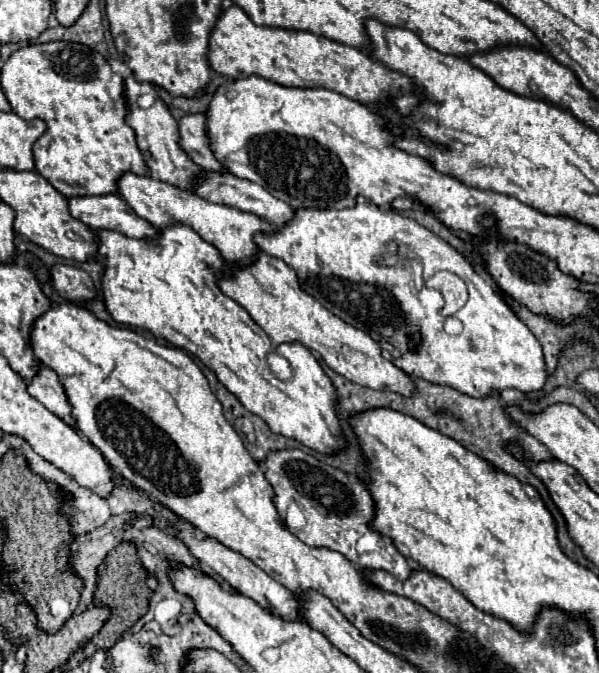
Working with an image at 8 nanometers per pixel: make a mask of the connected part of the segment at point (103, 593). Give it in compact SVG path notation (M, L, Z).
M122 542L118 548L114 548L106 556L106 560L98 566L98 582L96 582L92 602L94 602L94 606L108 608L112 614L104 622L100 632L92 638L96 648L110 650L118 642L120 632L130 628L140 616L144 616L144 612L148 610L148 598L150 598L150 588L148 588L146 580L148 580L148 574L142 568L140 558L136 556L136 548L134 548L134 544L128 544L128 542Z

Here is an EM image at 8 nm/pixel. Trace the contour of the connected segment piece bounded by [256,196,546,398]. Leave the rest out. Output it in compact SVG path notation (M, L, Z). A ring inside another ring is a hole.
M358 198L354 208L344 210L314 210L314 208L300 208L296 210L296 216L276 234L256 234L256 244L262 252L276 256L284 260L288 266L292 266L298 274L300 286L316 296L330 312L340 316L344 322L368 332L374 340L390 342L400 350L400 358L392 360L398 368L408 372L414 378L424 378L434 384L448 384L468 396L488 396L492 390L500 392L504 388L518 388L520 392L532 392L540 390L546 382L546 364L542 356L542 346L536 340L536 336L528 330L524 322L516 318L512 308L504 302L500 290L492 280L484 280L474 266L458 254L448 242L420 226L418 222L394 212L394 210L380 210L366 198ZM400 244L408 246L408 258L416 258L424 266L424 280L434 276L440 270L450 270L456 276L460 276L468 286L468 304L458 310L456 318L462 322L462 332L458 336L450 336L444 332L444 316L440 310L440 294L436 290L422 288L420 292L414 290L412 272L408 266L402 266L398 262L390 262L388 258L388 246Z

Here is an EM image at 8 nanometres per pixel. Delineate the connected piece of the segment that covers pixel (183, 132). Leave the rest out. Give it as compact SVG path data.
M186 114L180 122L180 146L182 150L204 170L224 172L224 164L212 156L208 148L208 132L204 132L204 114Z

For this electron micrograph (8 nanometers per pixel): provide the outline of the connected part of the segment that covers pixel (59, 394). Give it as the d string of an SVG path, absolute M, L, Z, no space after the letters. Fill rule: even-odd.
M42 366L38 376L34 376L28 382L28 392L38 402L42 402L50 412L60 416L66 424L76 428L76 420L72 418L72 408L70 408L68 398L64 394L64 386L60 384L60 378L58 378L58 374L54 370Z

